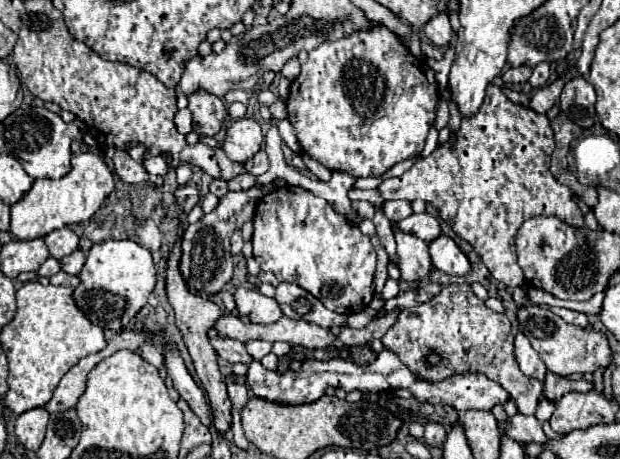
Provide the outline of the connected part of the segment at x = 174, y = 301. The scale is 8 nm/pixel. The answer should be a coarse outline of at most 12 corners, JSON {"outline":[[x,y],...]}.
{"outline":[[180,246],[168,258],[166,290],[176,324],[226,434],[232,402],[206,332],[222,310],[196,296],[178,272]]}

